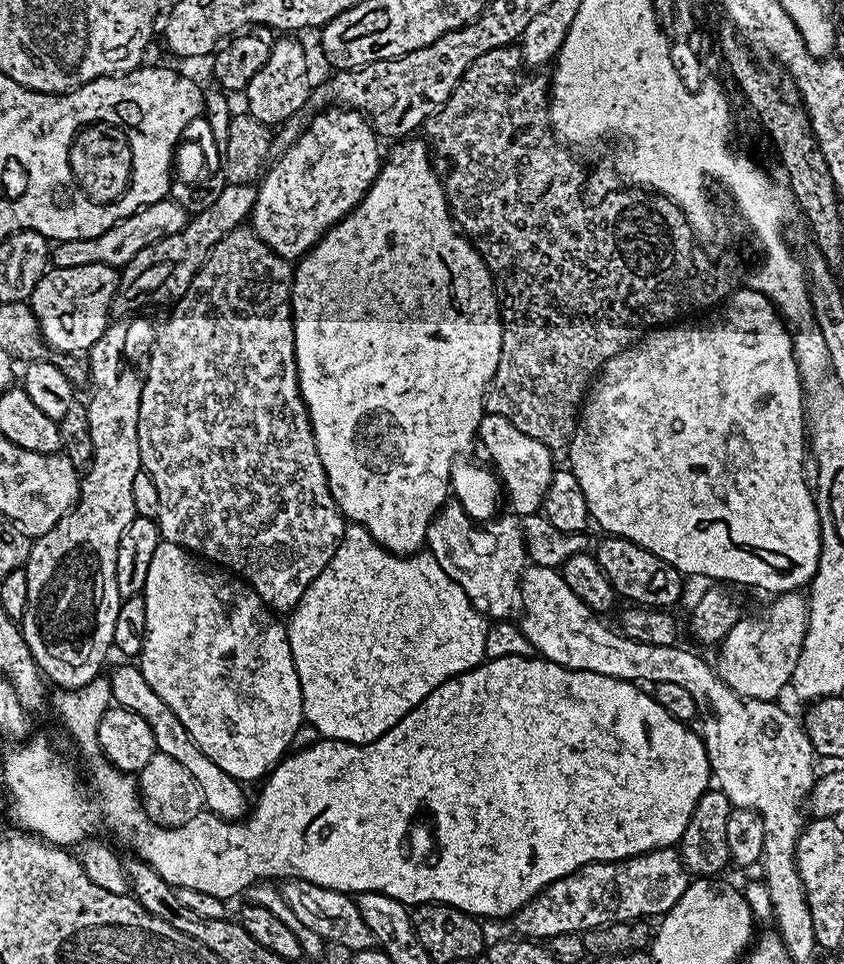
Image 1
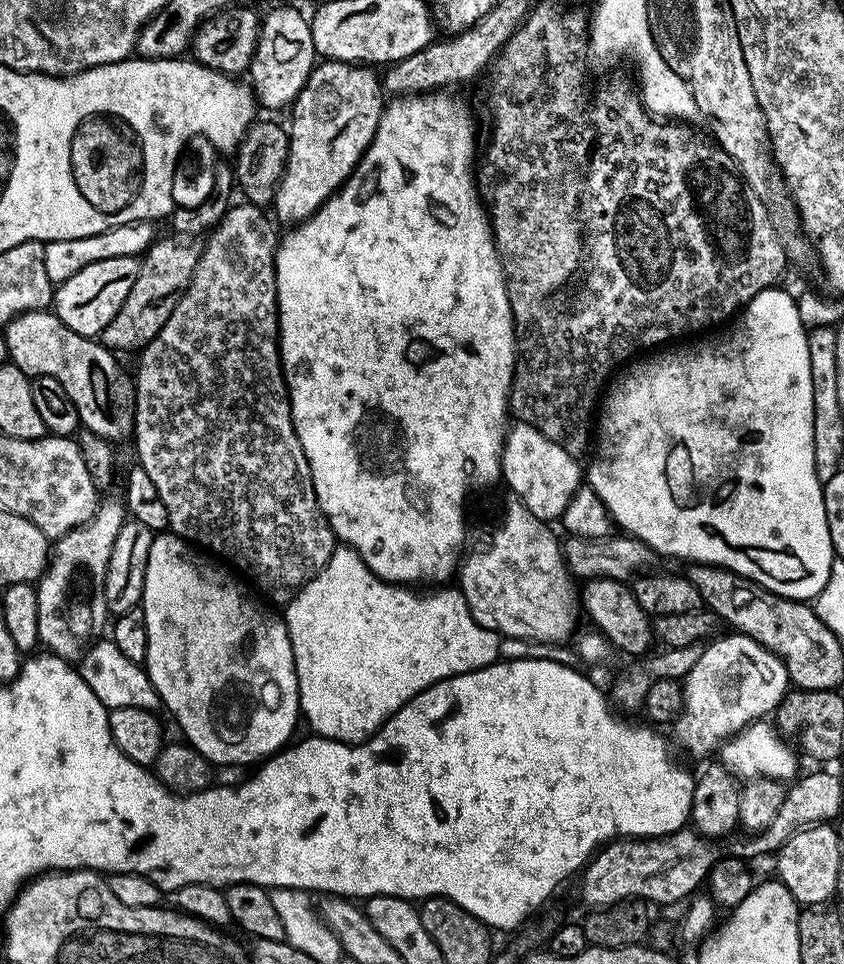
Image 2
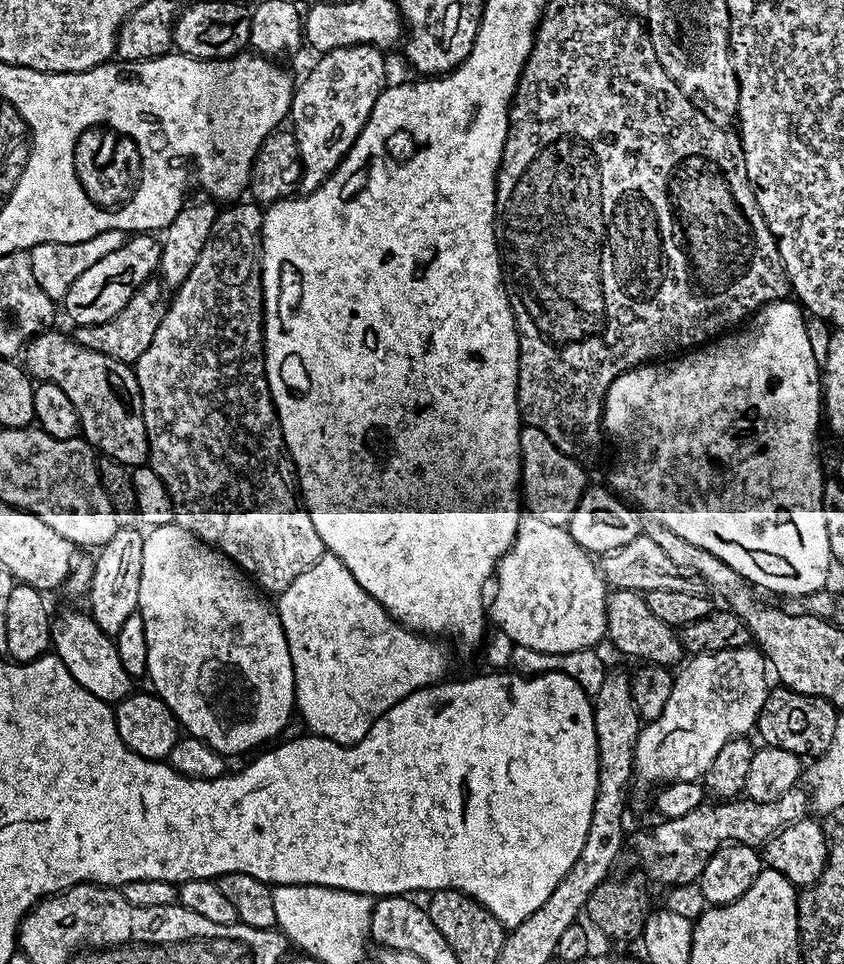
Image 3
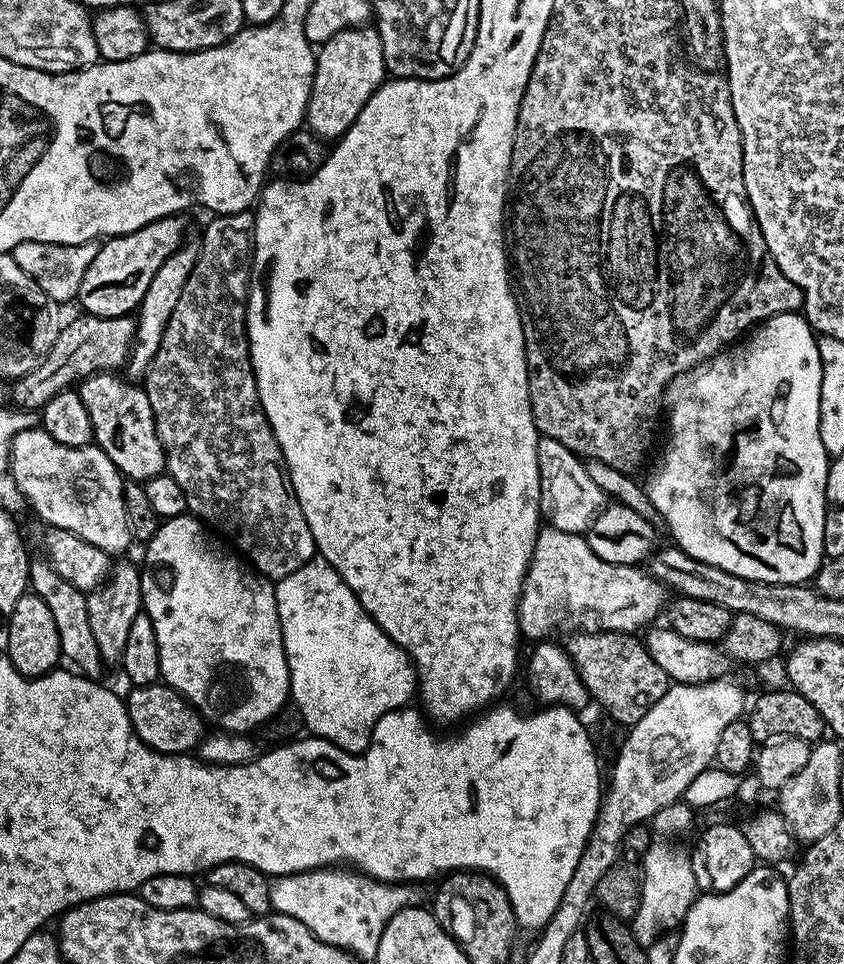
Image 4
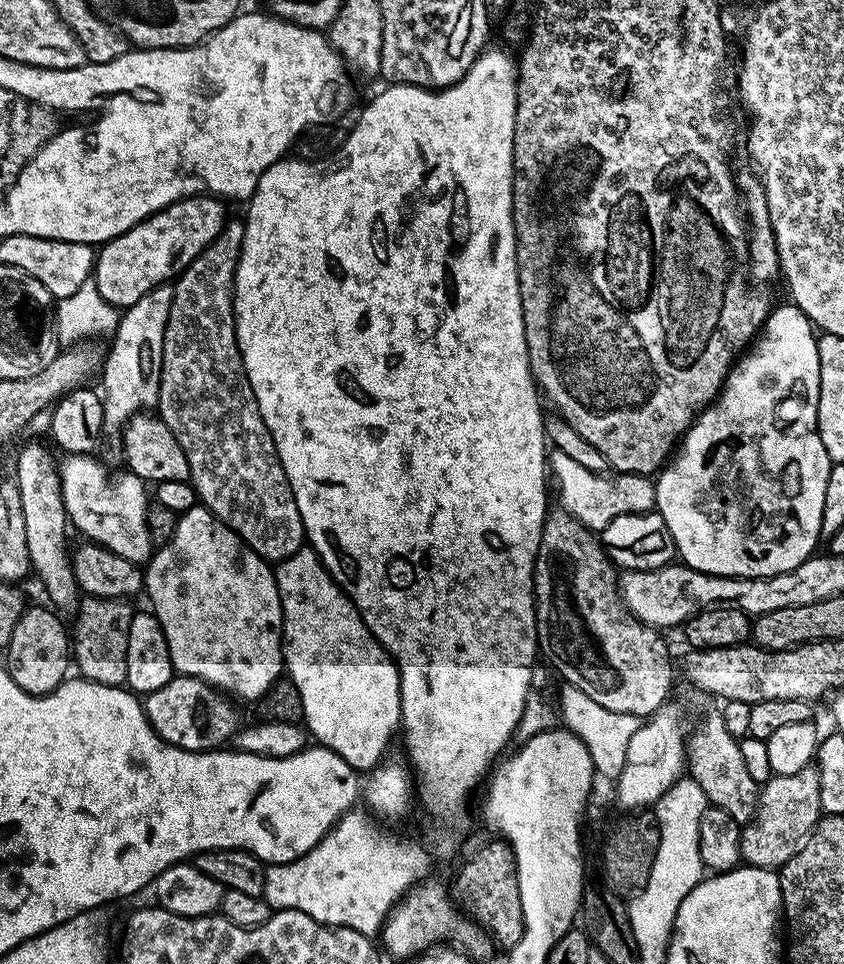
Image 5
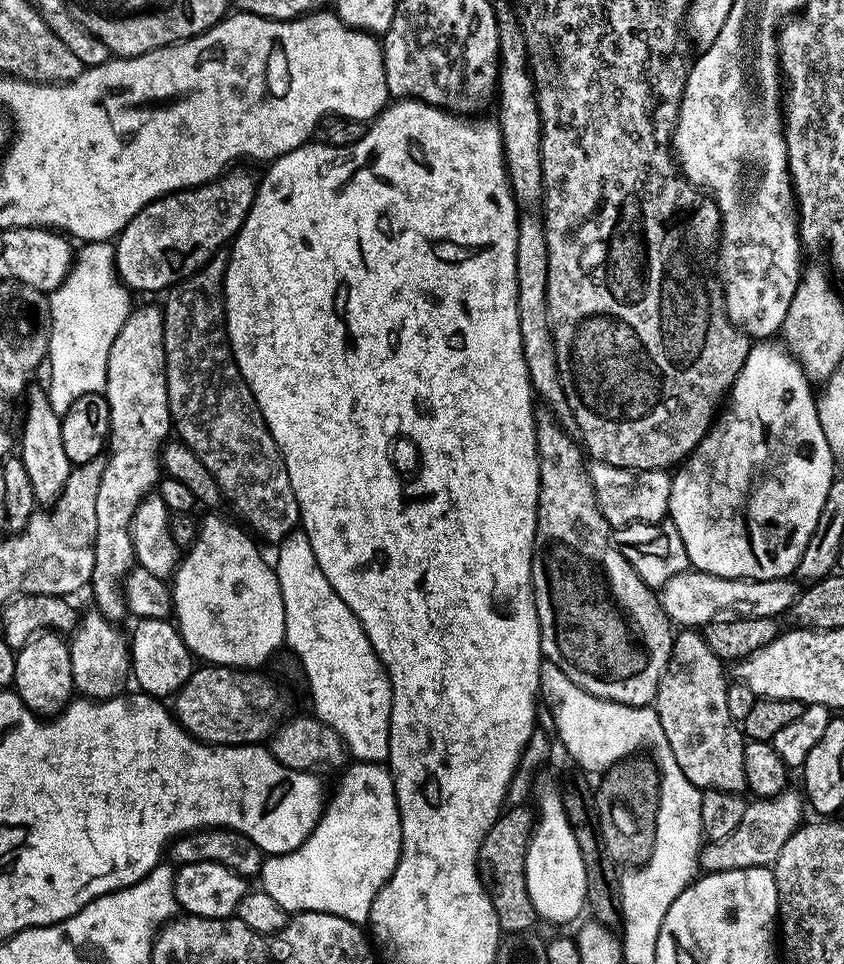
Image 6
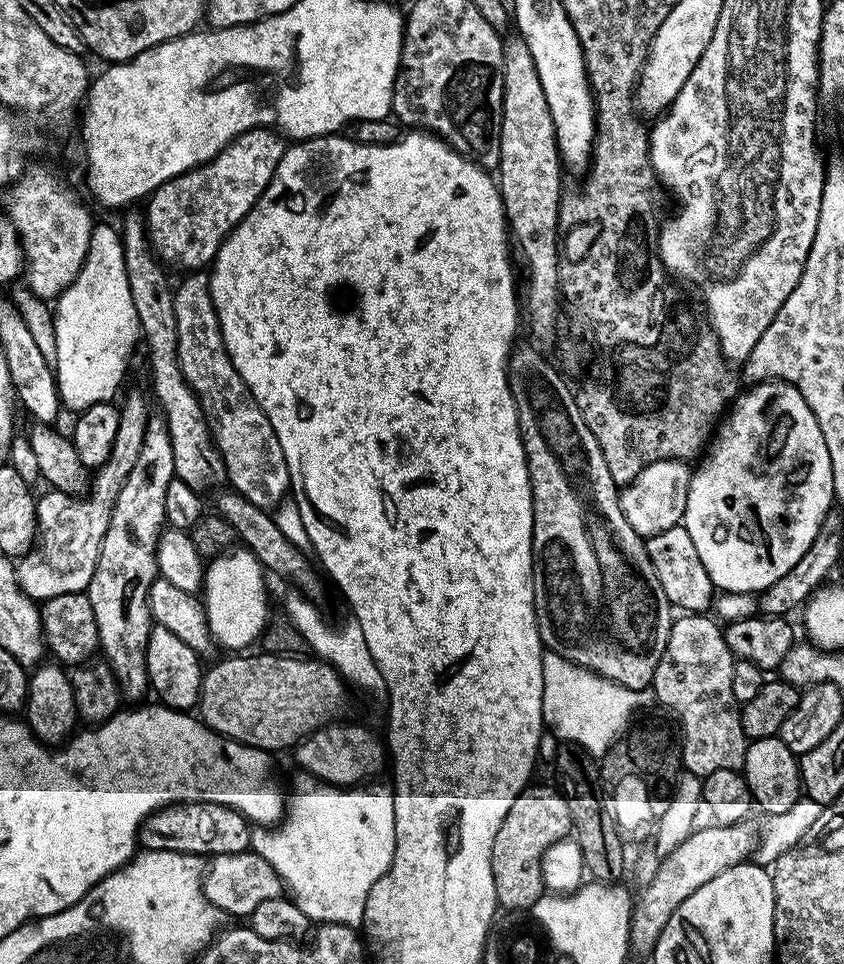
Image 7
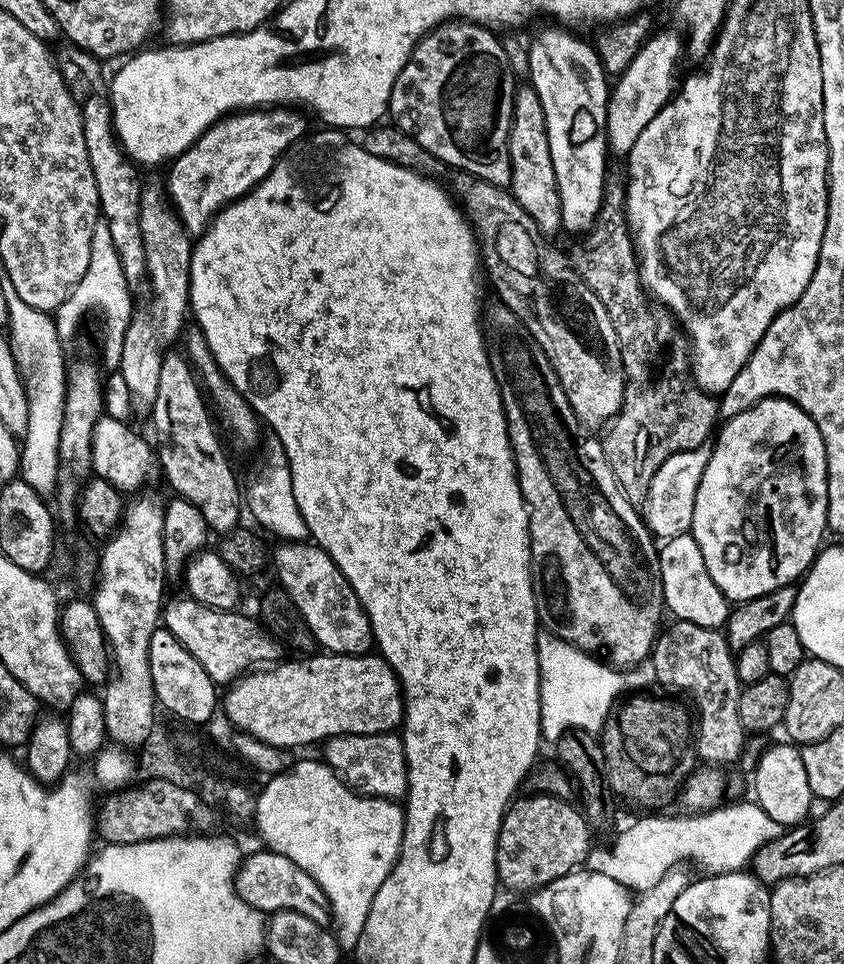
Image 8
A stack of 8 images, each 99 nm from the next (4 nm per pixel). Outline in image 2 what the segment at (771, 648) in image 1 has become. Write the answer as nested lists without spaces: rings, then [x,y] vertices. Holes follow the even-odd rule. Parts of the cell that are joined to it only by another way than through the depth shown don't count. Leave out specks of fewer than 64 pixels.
[[[739,634],[728,635],[732,636],[721,635],[713,639],[705,647],[694,668],[682,680],[684,709],[674,721],[674,729],[676,728],[676,736],[680,739],[681,746],[696,756],[704,756],[707,752],[715,753],[729,736],[735,736],[753,720],[775,713],[776,707],[784,701],[790,691],[788,671],[776,655],[754,642],[754,638]]]

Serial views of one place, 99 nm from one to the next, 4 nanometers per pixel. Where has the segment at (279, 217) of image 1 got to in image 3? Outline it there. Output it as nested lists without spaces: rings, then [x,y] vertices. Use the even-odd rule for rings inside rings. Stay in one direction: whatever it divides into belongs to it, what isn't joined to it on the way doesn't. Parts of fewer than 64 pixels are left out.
[[[355,44],[345,48],[335,48],[323,53],[320,60],[308,72],[304,81],[295,85],[292,94],[292,111],[290,113],[290,128],[296,133],[300,161],[304,167],[300,173],[298,185],[301,193],[313,192],[326,182],[328,175],[342,162],[342,158],[354,146],[358,134],[366,126],[370,118],[370,110],[374,110],[374,102],[378,102],[380,93],[386,87],[384,81],[384,56],[381,49],[373,44]]]

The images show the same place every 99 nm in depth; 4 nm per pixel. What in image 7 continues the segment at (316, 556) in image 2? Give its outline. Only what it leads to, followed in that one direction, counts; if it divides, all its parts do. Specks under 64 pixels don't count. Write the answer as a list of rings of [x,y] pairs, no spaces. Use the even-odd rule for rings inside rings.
[[[196,270],[179,285],[175,285],[172,297],[174,298],[174,322],[178,332],[176,342],[176,354],[178,356],[178,366],[184,380],[192,393],[195,394],[204,412],[205,419],[212,433],[212,442],[217,451],[220,452],[221,459],[224,460],[224,474],[231,491],[242,494],[254,506],[265,510],[275,509],[285,503],[290,492],[290,481],[288,479],[288,467],[282,454],[282,446],[266,418],[266,414],[256,405],[256,400],[248,392],[248,387],[244,385],[240,376],[232,366],[232,360],[228,357],[228,351],[224,348],[224,339],[220,334],[220,323],[216,318],[216,311],[212,306],[212,295],[208,285],[209,273],[204,270]]]

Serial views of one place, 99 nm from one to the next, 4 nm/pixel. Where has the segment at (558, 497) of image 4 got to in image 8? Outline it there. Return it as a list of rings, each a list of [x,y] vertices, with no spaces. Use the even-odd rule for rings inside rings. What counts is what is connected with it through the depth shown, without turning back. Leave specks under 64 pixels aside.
[[[707,447],[678,452],[675,456],[666,458],[662,466],[658,466],[642,505],[644,522],[653,537],[667,538],[691,533],[694,498],[698,494],[698,482],[702,482],[702,474],[706,470],[708,453]]]

